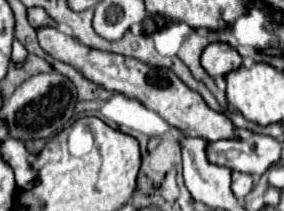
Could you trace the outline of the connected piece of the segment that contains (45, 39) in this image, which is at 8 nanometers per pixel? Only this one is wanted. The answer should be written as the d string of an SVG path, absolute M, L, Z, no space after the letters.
M40 26L38 28L38 42L52 58L56 58L60 62L66 62L66 64L72 64L84 78L96 82L98 86L102 86L110 92L120 92L120 94L126 94L130 98L136 98L148 110L156 112L170 126L182 130L184 134L192 134L192 136L204 138L208 142L240 138L236 134L238 130L232 124L232 120L226 114L212 110L200 98L200 94L196 90L188 88L184 82L180 82L180 78L176 78L176 74L172 74L172 70L164 70L164 68L158 68L158 66L148 66L146 62L140 62L136 58L128 58L128 56L122 56L122 54L94 50L94 48L78 42L76 38L60 32L54 26Z

